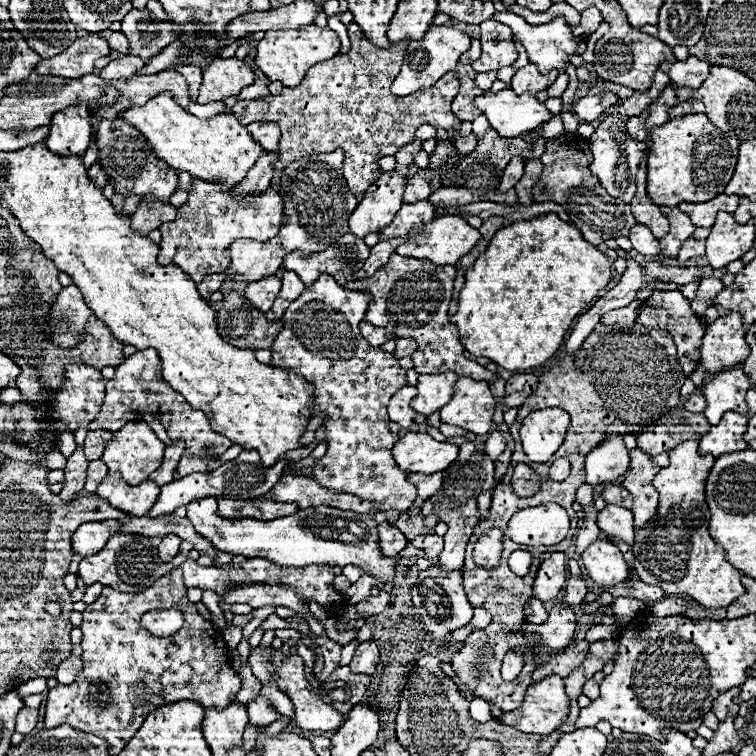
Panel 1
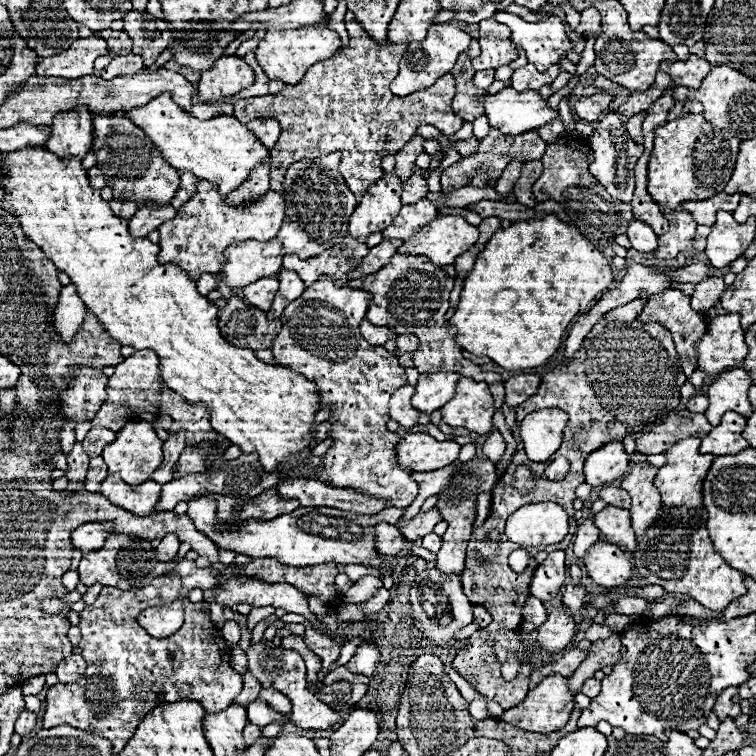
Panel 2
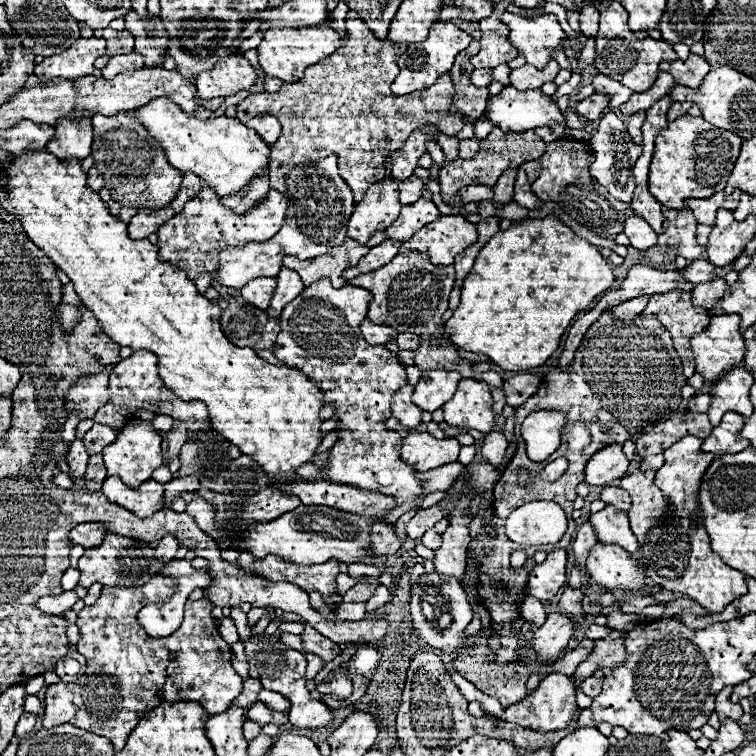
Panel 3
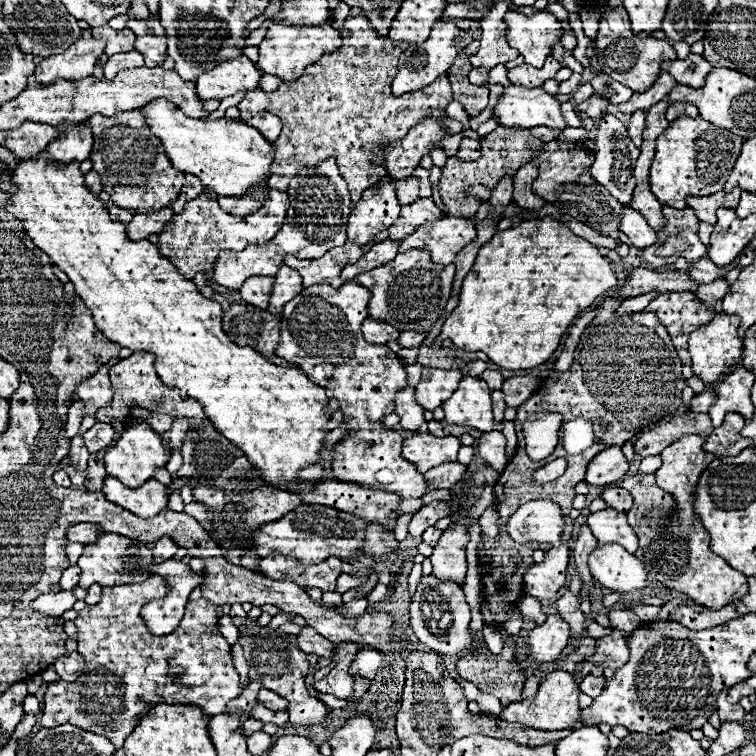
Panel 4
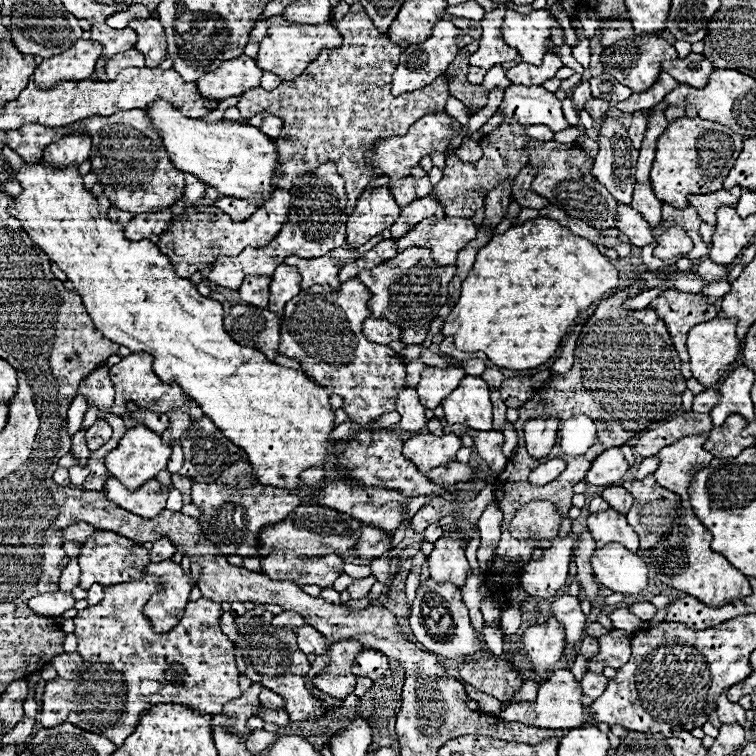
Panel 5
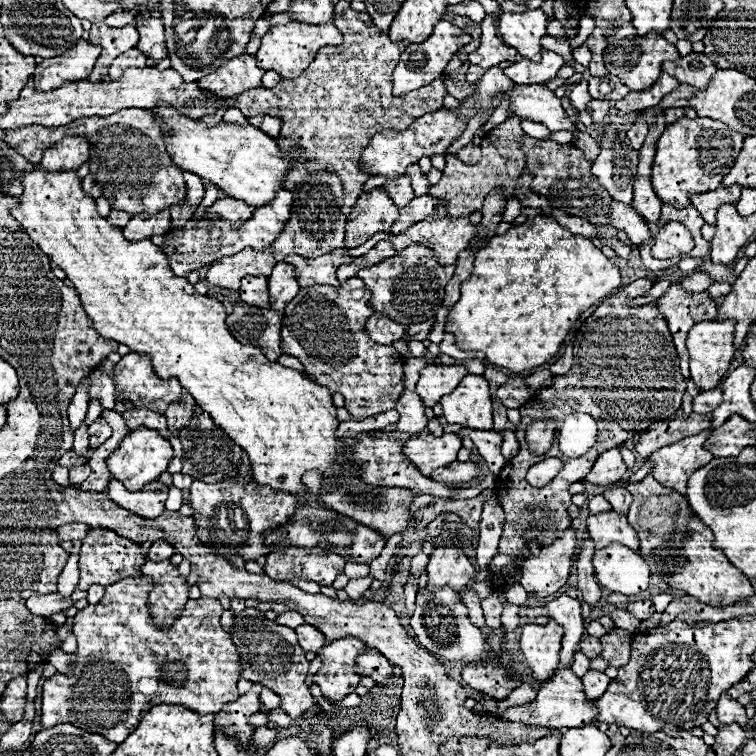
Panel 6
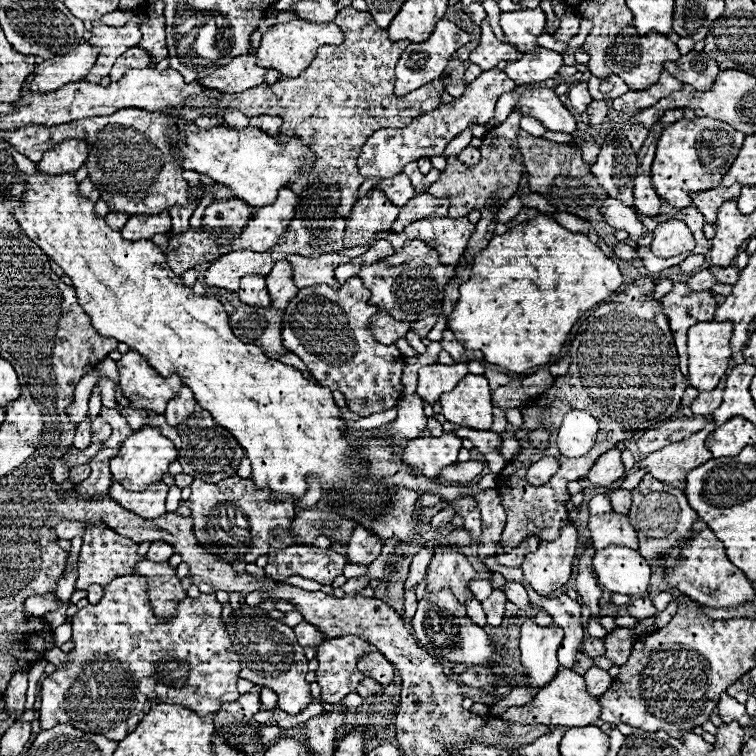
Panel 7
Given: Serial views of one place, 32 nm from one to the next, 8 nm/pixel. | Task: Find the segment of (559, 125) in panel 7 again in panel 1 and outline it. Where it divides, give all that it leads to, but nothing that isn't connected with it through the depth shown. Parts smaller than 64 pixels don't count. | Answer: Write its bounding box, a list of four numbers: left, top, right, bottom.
[474,90,552,138]

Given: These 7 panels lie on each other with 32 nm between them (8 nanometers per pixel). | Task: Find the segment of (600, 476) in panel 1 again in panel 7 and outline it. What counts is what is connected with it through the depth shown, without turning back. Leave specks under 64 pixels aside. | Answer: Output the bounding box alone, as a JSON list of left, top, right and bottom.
[588,448,624,486]

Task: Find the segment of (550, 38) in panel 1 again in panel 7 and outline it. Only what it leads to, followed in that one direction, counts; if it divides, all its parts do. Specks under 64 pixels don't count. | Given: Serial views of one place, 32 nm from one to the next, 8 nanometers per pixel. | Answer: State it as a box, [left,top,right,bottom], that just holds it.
[500,8,546,54]

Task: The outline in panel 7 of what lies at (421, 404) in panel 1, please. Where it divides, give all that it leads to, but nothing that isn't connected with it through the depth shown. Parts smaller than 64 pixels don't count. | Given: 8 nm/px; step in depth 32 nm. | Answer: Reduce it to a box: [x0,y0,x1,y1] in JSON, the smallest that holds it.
[416,364,468,404]

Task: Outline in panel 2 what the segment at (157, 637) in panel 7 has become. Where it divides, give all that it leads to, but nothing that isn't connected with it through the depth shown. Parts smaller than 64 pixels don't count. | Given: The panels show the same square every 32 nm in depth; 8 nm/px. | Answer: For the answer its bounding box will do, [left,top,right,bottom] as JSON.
[44,574,242,754]

